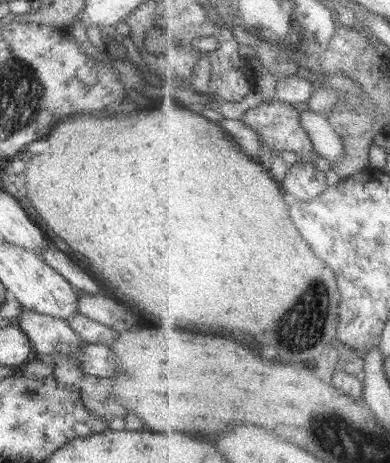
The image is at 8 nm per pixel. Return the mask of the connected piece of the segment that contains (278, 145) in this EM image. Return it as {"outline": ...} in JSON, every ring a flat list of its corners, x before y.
{"outline":[[275,97,274,99,263,100,259,106,254,109,249,109,243,115,243,123,250,125,262,139,261,155,255,156,255,158,262,164,265,164,270,169,271,157,270,153,275,153,280,157,285,157,285,153,294,151,299,155,303,162,313,163,315,157,319,155,316,150,316,144,313,141,309,132,305,129,301,119,304,118,304,113,299,113,292,107,291,103,282,101]]}

